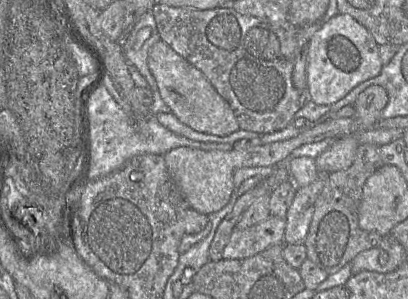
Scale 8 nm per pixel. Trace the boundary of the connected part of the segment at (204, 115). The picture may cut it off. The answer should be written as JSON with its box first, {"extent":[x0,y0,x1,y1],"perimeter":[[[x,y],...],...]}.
{"extent":[148,40,240,136],"perimeter":[[[160,40],[152,46],[148,65],[162,100],[180,122],[197,132],[215,136],[227,136],[240,129],[231,107],[205,75],[168,44]]]}

